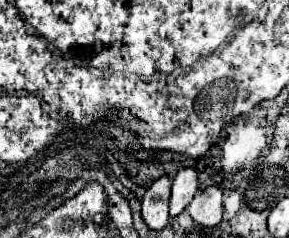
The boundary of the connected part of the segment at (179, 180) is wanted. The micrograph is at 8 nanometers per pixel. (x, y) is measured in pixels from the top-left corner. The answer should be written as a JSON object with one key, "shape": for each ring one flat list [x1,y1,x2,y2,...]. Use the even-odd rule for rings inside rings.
{"shape":[[191,167,181,169,175,179,173,179,173,189,171,189,171,205,169,205,169,215,177,217,181,211,187,209,191,199,197,193,197,173]]}

